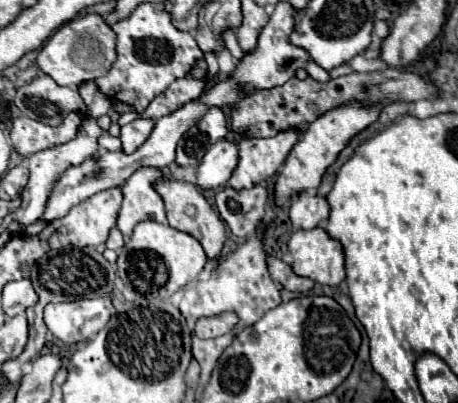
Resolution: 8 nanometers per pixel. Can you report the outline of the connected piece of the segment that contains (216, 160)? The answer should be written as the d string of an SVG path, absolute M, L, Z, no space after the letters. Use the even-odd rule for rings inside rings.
M229 140L215 142L197 168L199 188L223 188L239 164L239 146Z

